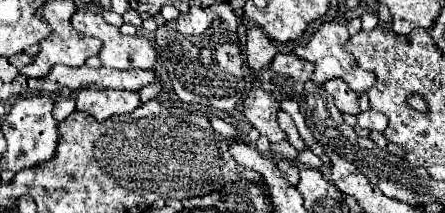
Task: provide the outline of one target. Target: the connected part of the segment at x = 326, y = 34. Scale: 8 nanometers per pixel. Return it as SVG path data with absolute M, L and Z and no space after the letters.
M321 23L317 27L317 31L313 33L313 37L305 45L295 47L293 53L315 65L315 71L313 71L313 77L311 77L315 83L325 83L331 77L341 77L355 93L363 93L375 83L375 73L367 73L367 71L359 69L355 65L355 61L351 61L351 55L341 47L343 41L347 41L347 39L349 39L349 33L347 33L345 25L341 25L341 23Z

